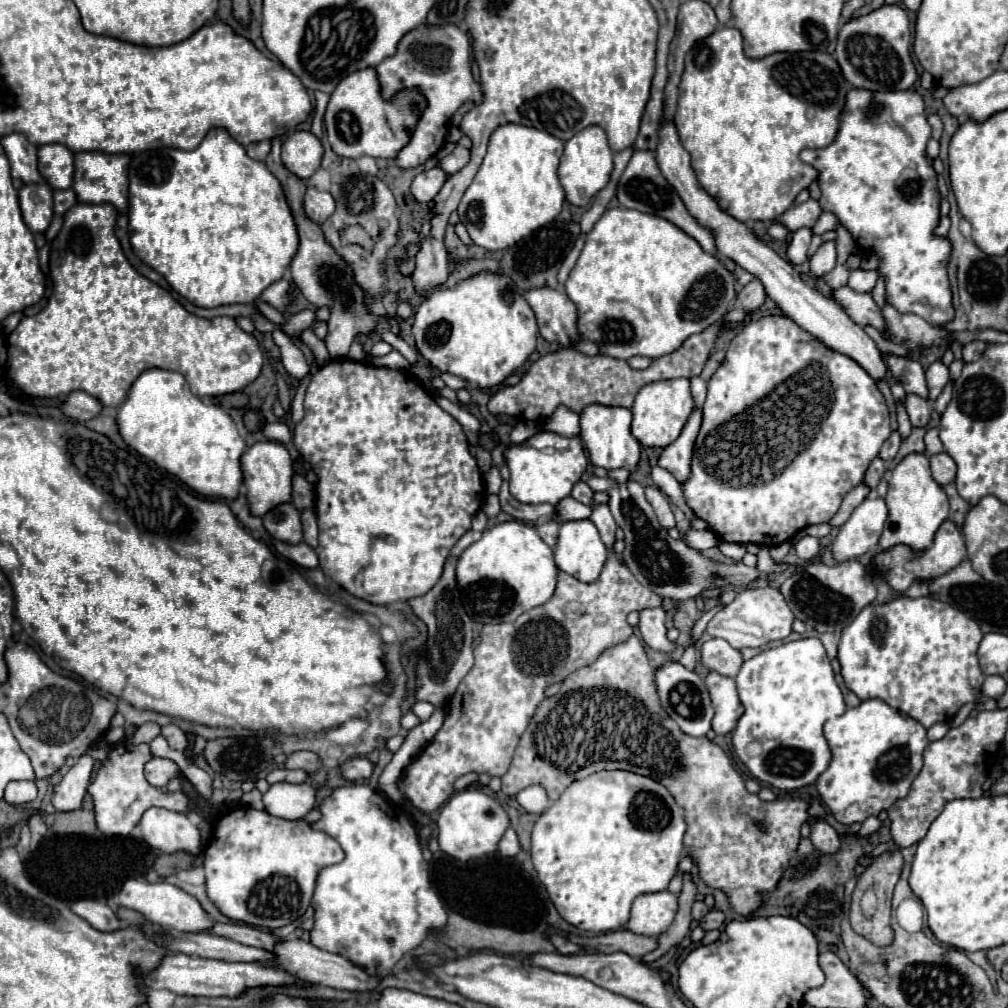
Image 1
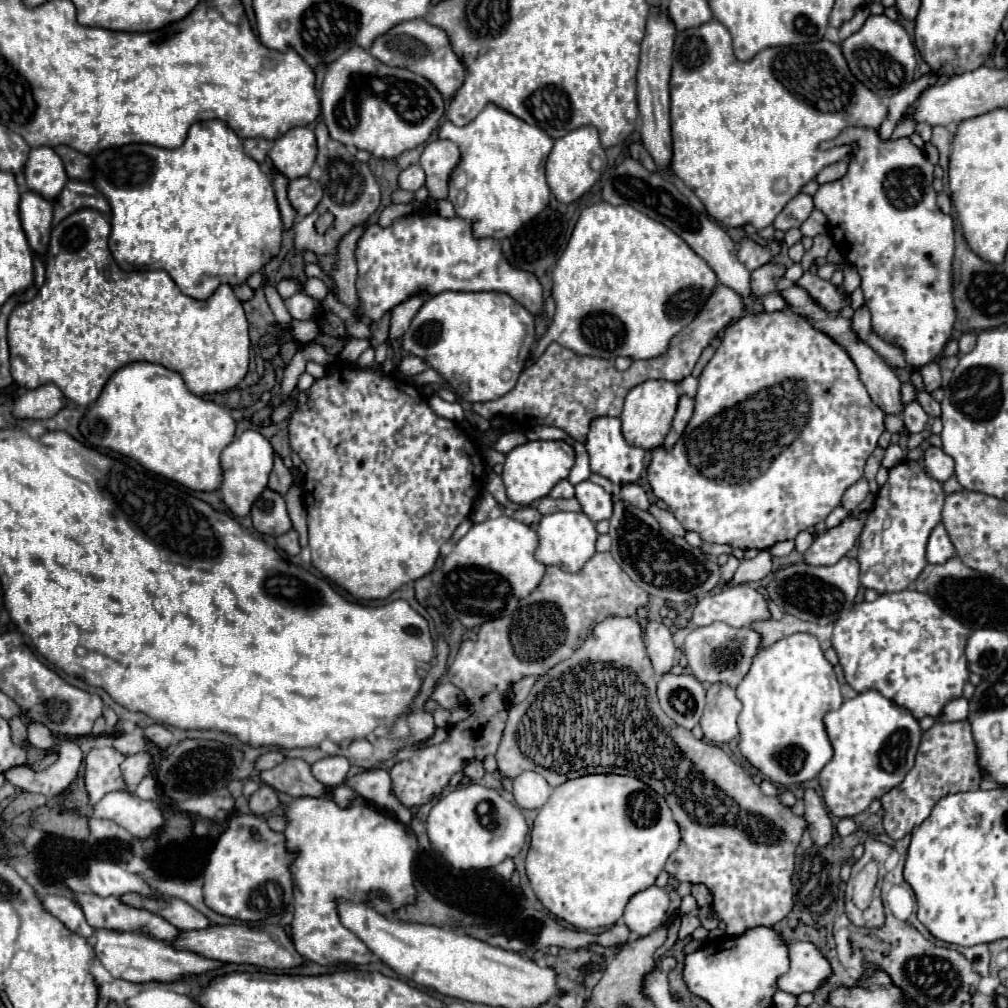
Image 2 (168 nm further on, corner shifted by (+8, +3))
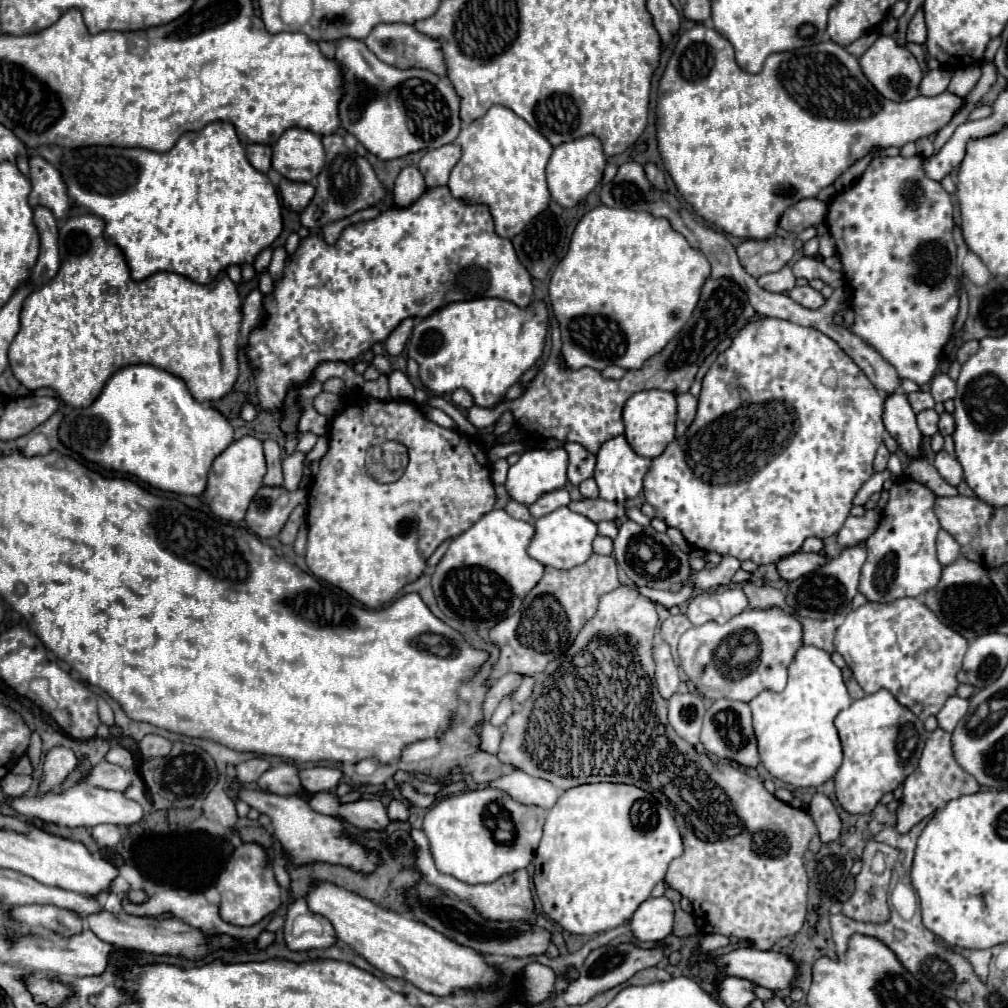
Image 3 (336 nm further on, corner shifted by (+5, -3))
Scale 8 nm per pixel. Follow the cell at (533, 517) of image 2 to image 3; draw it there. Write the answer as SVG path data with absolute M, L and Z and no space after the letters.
M510 499L510 501L508 501L508 505L506 505L506 513L510 513L514 519L532 521L528 507L526 507L526 505L522 505L522 503L518 503L518 501L514 501L514 499Z

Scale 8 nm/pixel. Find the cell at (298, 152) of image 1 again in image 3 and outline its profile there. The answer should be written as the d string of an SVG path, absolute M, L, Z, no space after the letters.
M288 129L274 145L272 167L290 181L308 183L324 165L320 135L306 129Z

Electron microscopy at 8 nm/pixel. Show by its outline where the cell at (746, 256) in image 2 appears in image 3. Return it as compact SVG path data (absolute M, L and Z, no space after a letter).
M768 237L764 241L744 241L736 247L742 267L752 277L780 271L794 255L794 241L790 237Z

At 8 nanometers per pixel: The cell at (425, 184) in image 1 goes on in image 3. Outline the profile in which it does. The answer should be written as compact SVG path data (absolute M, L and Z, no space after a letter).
M404 167L394 183L394 203L398 207L406 207L414 203L424 193L424 189L426 183L422 181L422 173L418 171L418 167Z

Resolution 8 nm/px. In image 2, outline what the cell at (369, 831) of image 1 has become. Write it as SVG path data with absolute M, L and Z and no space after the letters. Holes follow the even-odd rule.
M321 795L319 799L307 799L299 797L293 803L287 805L287 847L291 851L297 851L299 857L295 859L291 871L293 871L293 897L295 897L295 919L293 919L293 943L295 949L307 957L309 961L315 961L319 965L367 965L371 963L371 951L369 947L353 933L347 931L339 923L339 911L335 903L339 899L353 899L355 903L367 903L369 907L375 907L381 915L387 915L389 919L395 919L395 907L407 907L407 903L415 903L414 885L414 861L418 852L417 838L413 831L403 825L397 817L377 811L371 803L367 803L363 797L355 799L351 807L339 807L335 799L327 799L327 795ZM367 891L383 891L387 899L367 899Z

